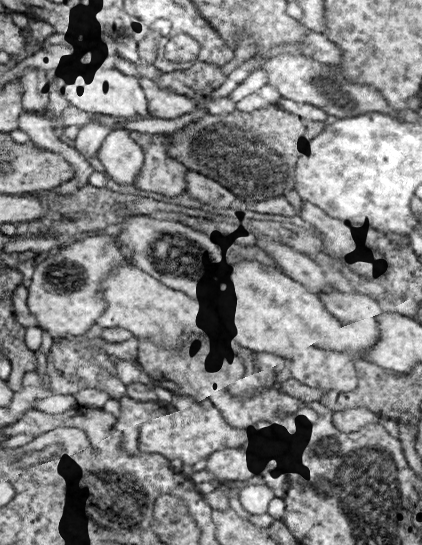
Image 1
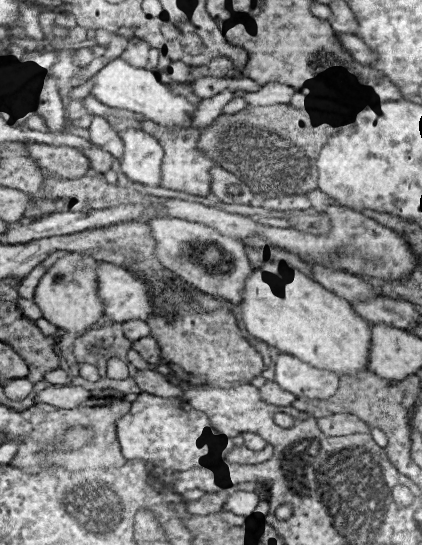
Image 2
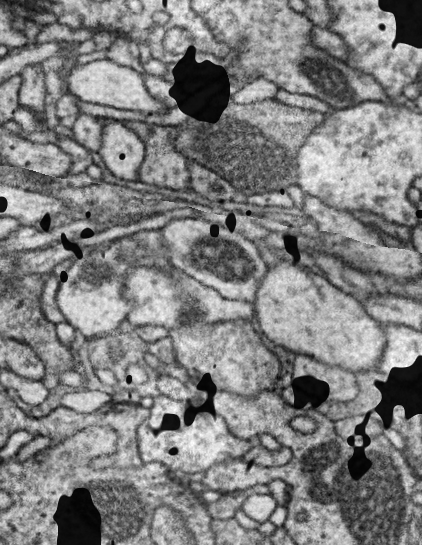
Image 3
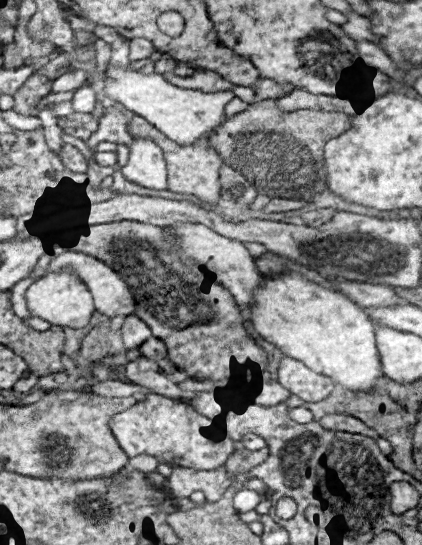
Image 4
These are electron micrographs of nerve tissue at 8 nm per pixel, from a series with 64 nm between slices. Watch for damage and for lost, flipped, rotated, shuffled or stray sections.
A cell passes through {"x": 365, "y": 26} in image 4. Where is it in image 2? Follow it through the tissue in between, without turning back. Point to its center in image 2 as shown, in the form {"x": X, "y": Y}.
{"x": 343, "y": 20}

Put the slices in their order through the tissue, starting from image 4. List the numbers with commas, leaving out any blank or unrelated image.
4, 2, 3, 1

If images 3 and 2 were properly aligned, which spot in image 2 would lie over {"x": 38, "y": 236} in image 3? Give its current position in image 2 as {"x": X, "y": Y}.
{"x": 20, "y": 233}

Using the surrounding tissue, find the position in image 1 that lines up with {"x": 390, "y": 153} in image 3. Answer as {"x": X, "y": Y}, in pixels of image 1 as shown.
{"x": 392, "y": 162}

